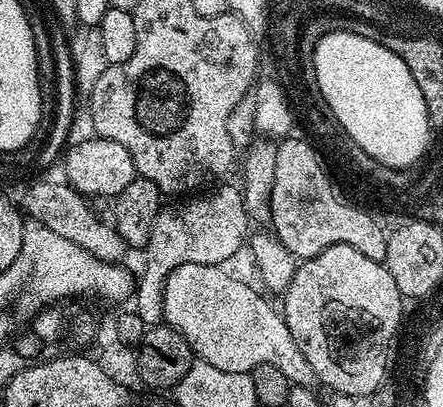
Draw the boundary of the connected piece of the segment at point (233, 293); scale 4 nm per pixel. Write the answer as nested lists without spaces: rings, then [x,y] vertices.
[[[184,264],[172,271],[166,279],[163,294],[163,321],[177,329],[188,341],[195,355],[226,372],[250,372],[260,365],[274,365],[283,371],[293,385],[315,389],[319,378],[309,365],[281,313],[266,300],[263,293],[258,294],[250,285],[224,271],[219,265]]]

